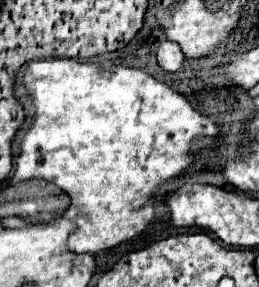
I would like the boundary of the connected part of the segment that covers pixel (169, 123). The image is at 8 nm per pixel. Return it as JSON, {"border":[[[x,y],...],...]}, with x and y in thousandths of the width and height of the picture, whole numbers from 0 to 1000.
{"border":[[[147,209],[147,216],[116,216],[108,244],[100,244],[100,265],[93,265],[93,293],[116,321],[116,334],[131,341],[131,362],[139,362],[139,383],[147,383],[147,404],[131,418],[131,439],[116,439],[100,453],[100,474],[77,502],[77,544],[69,544],[69,585],[62,585],[62,613],[69,613],[69,634],[93,634],[93,627],[178,627],[178,634],[201,634],[208,648],[224,648],[247,676],[263,676],[270,690],[270,711],[263,725],[247,732],[247,753],[286,767],[293,780],[293,808],[270,822],[270,864],[301,885],[324,885],[324,878],[355,878],[355,885],[386,885],[394,871],[425,871],[471,843],[494,843],[525,822],[541,822],[571,780],[595,774],[595,683],[618,655],[625,634],[656,627],[656,620],[680,620],[695,606],[718,599],[718,585],[741,578],[741,551],[734,551],[734,509],[741,509],[741,488],[772,488],[772,481],[834,481],[849,474],[849,453],[842,439],[803,411],[803,404],[780,404],[772,390],[757,390],[726,348],[672,321],[656,300],[641,300],[633,286],[610,286],[595,279],[579,258],[548,251],[548,244],[525,244],[525,237],[479,237],[479,230],[448,230],[440,244],[409,244],[394,230],[371,230],[355,216],[301,216],[301,209]]]}

